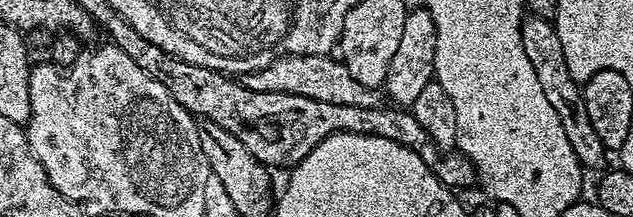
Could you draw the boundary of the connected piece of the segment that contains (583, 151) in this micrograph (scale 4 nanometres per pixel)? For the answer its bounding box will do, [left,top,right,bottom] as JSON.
[523,18,605,169]

